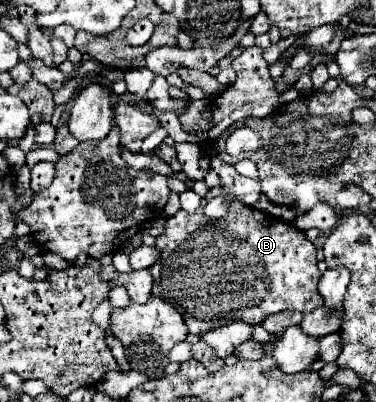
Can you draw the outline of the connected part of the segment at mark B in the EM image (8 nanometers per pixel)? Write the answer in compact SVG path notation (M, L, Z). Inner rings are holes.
M239 201L229 203L227 215L219 219L211 219L203 209L201 211L190 215L180 209L175 217L167 221L165 235L157 237L161 259L157 259L157 263L149 269L155 279L153 295L177 307L193 335L207 333L209 329L217 329L233 321L257 325L273 313L309 313L323 305L321 295L317 293L317 279L321 277L317 269L317 249L293 223L281 221Z

